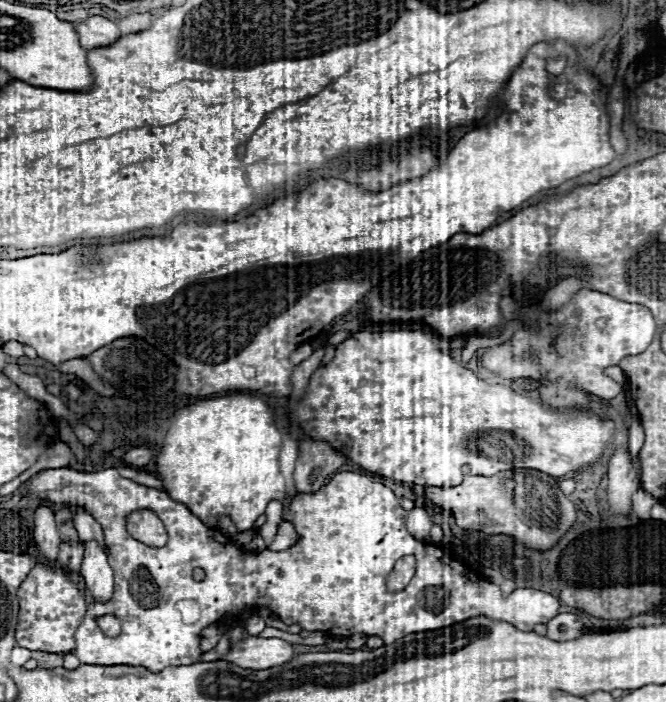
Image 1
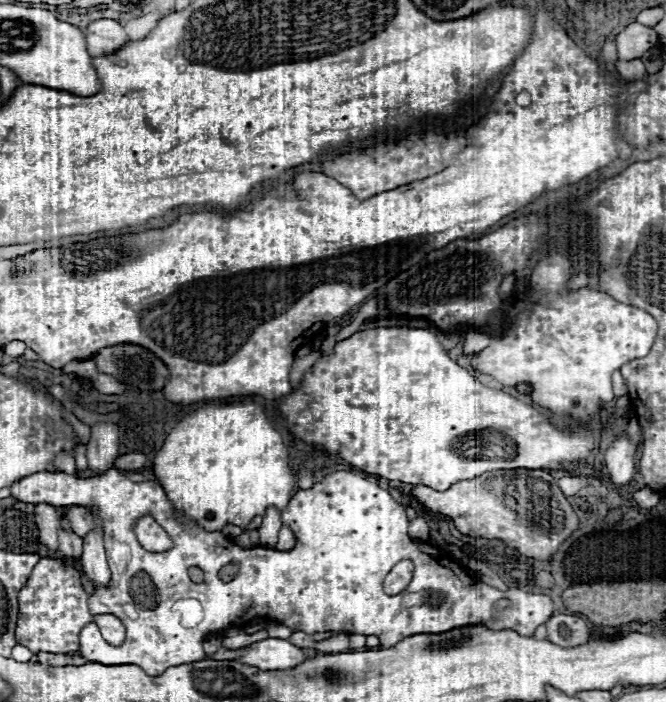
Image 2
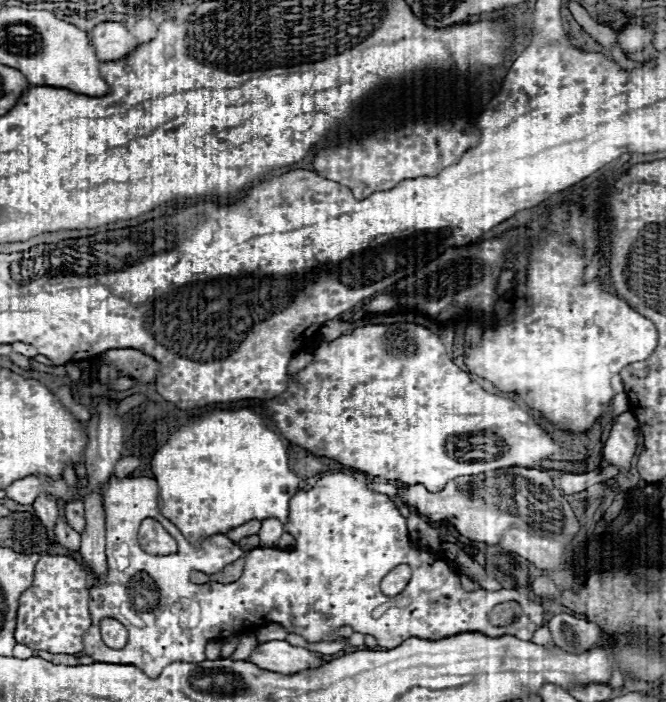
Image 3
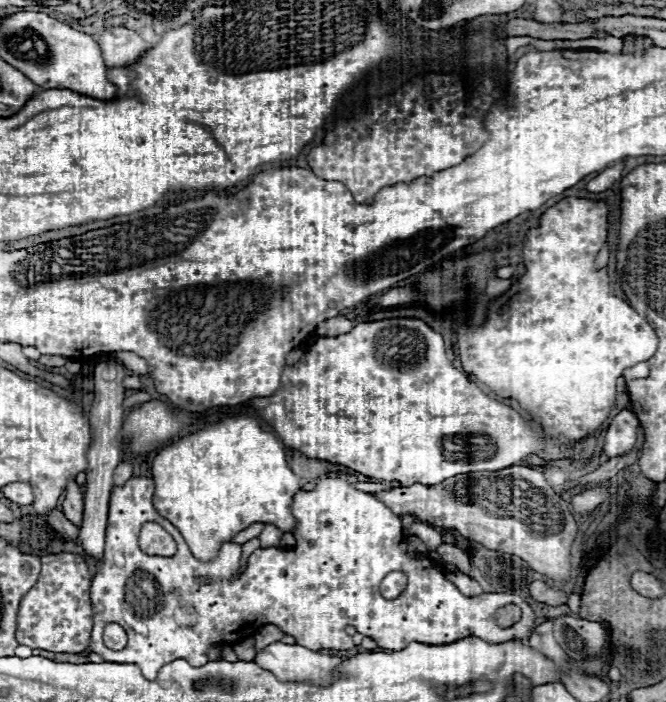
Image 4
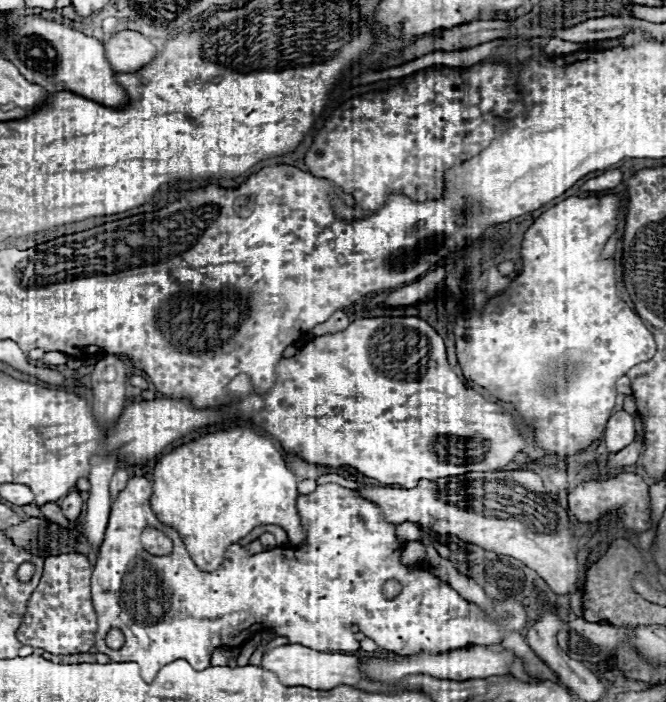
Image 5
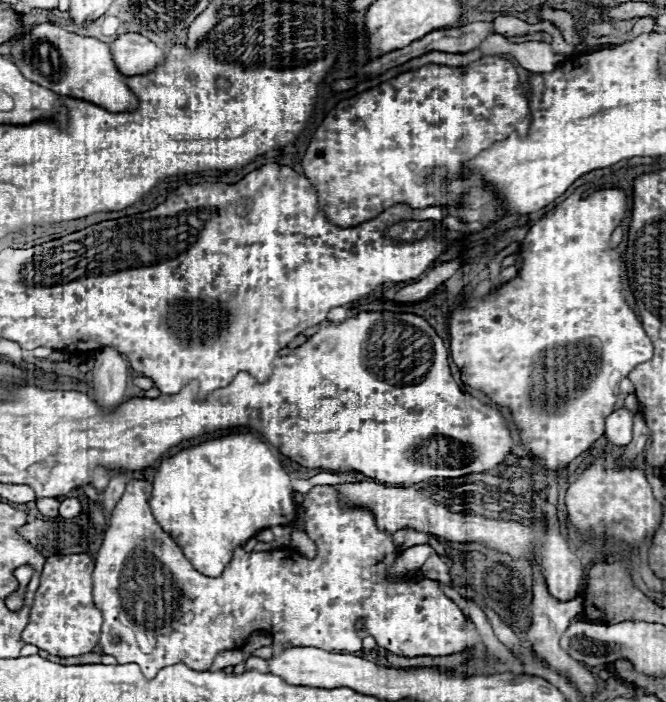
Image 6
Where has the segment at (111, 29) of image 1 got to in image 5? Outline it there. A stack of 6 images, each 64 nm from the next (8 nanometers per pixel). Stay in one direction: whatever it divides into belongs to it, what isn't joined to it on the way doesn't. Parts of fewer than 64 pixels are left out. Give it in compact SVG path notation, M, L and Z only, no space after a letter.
M122 30L106 44L106 56L114 70L140 70L158 54L158 48L140 32Z

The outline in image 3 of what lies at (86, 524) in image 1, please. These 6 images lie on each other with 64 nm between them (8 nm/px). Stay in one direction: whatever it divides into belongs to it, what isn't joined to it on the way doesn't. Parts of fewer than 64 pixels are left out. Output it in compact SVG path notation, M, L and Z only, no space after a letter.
M70 500L68 506L64 506L64 510L66 510L68 524L74 530L82 532L84 530L84 506L82 506L82 500Z

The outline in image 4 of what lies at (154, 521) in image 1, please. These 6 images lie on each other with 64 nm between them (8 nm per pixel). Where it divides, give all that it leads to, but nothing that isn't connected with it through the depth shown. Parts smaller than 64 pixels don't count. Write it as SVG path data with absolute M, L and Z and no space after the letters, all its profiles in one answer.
M146 522L140 530L140 548L146 554L170 556L176 552L176 542L162 526L158 526L156 522Z

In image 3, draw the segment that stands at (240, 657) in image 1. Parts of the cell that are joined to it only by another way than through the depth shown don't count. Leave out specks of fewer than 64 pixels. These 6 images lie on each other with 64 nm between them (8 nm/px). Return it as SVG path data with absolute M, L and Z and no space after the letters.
M272 640L256 646L248 662L262 666L262 670L274 670L278 674L298 674L298 670L314 670L314 666L322 666L328 662L326 658L310 652L308 648L292 646L284 640Z

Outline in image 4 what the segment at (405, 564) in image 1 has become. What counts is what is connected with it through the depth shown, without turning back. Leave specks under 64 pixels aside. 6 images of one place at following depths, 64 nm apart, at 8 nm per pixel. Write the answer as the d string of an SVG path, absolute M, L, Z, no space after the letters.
M392 572L392 574L388 574L388 576L382 580L380 592L382 592L384 598L396 598L398 594L402 594L404 586L406 586L406 576L404 576L404 572Z

